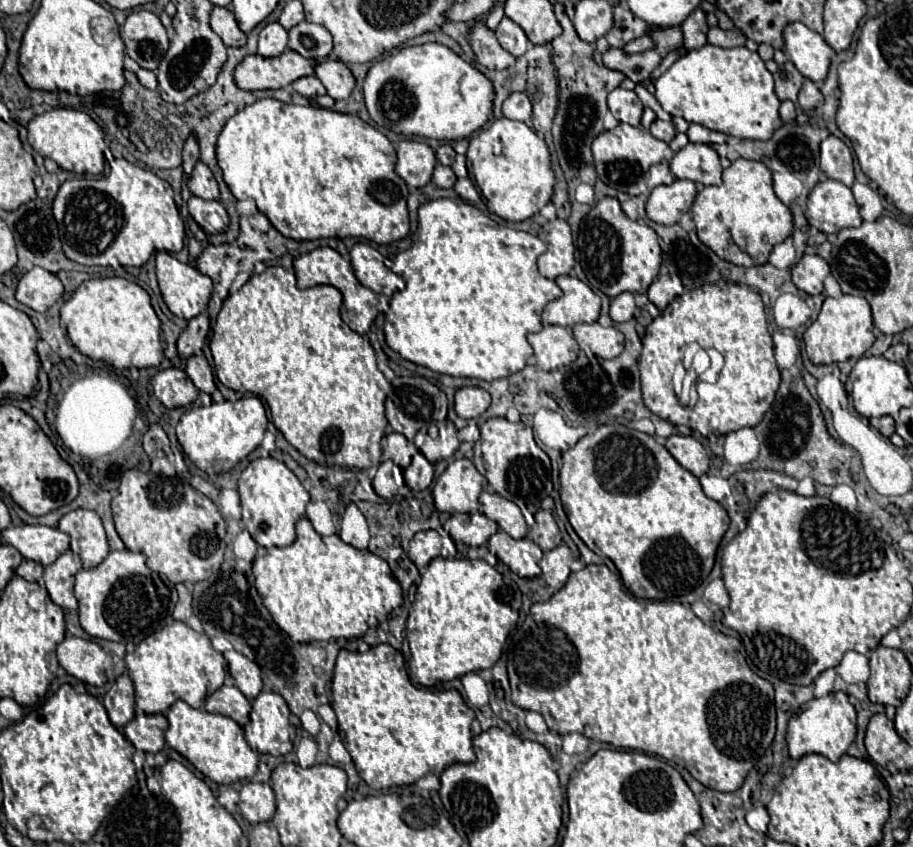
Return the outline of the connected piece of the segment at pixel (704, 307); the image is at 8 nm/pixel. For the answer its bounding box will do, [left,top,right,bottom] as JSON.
[638,285,780,435]

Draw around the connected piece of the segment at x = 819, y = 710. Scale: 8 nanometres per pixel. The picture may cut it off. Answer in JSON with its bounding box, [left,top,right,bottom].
[786,691,856,761]

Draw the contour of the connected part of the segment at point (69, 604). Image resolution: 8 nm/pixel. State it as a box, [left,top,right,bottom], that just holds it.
[44,550,82,611]

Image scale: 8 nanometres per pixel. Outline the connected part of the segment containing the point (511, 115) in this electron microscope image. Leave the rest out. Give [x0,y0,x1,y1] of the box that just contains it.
[502,93,532,121]

